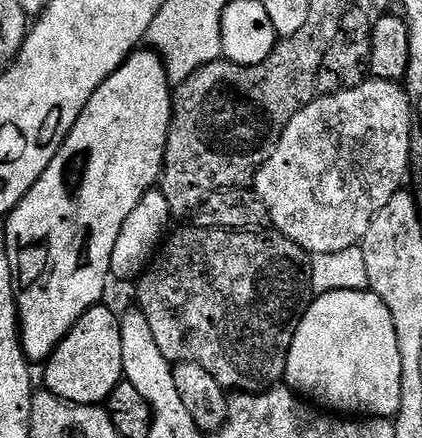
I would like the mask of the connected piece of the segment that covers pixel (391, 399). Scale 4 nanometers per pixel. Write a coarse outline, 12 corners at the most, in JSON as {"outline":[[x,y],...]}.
{"outline":[[369,290],[321,293],[284,380],[331,413],[393,418],[400,346]]}

